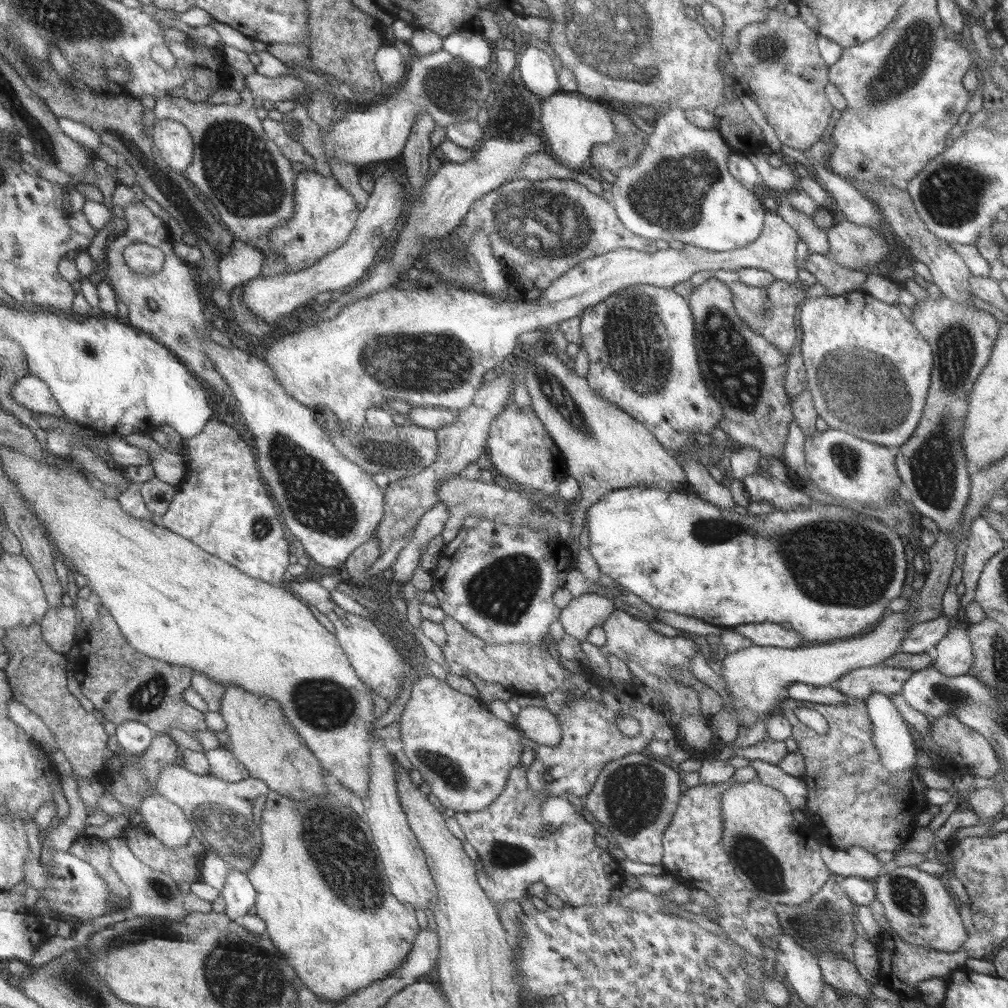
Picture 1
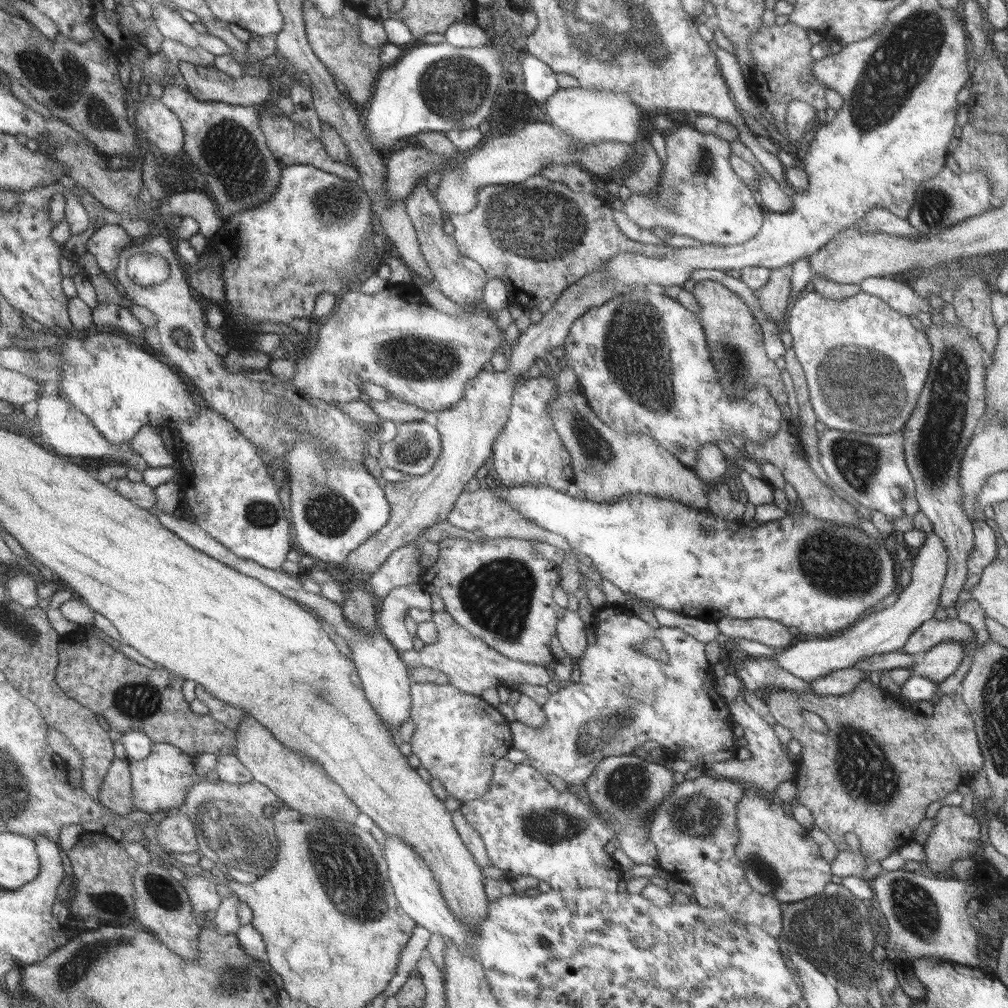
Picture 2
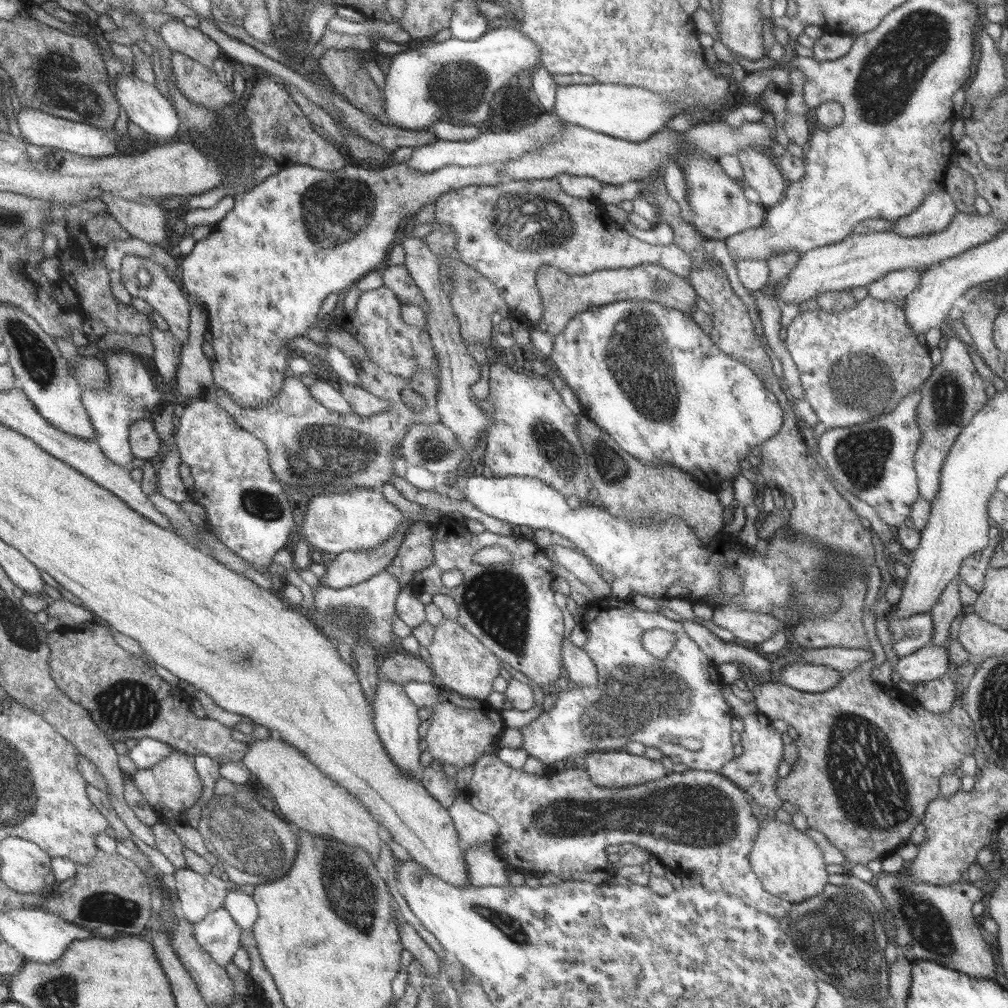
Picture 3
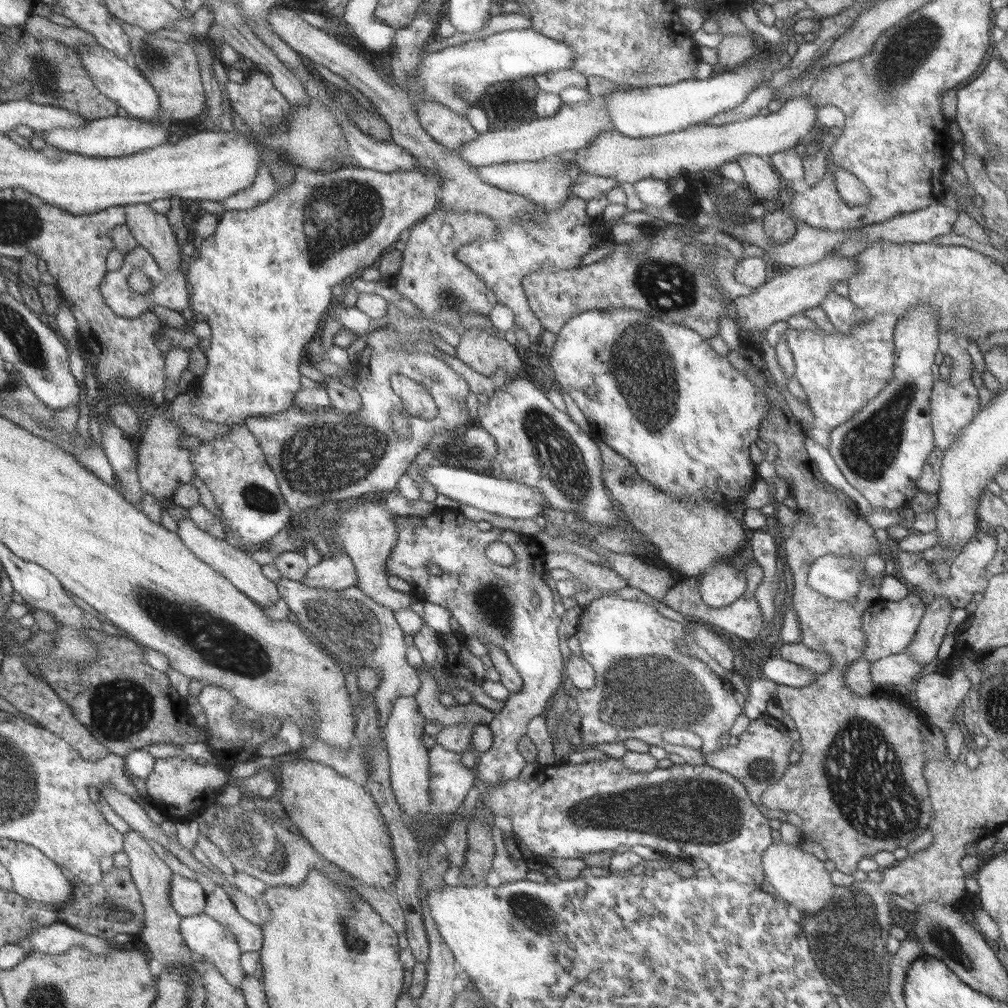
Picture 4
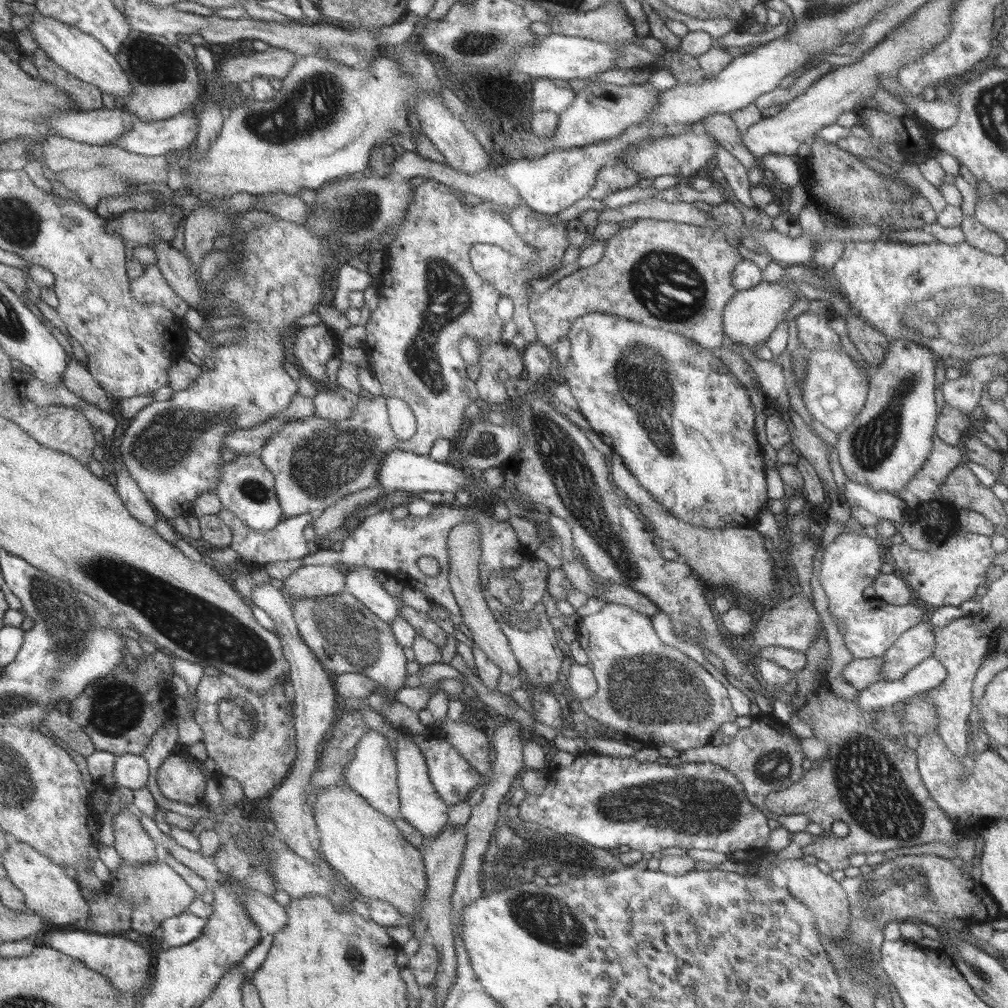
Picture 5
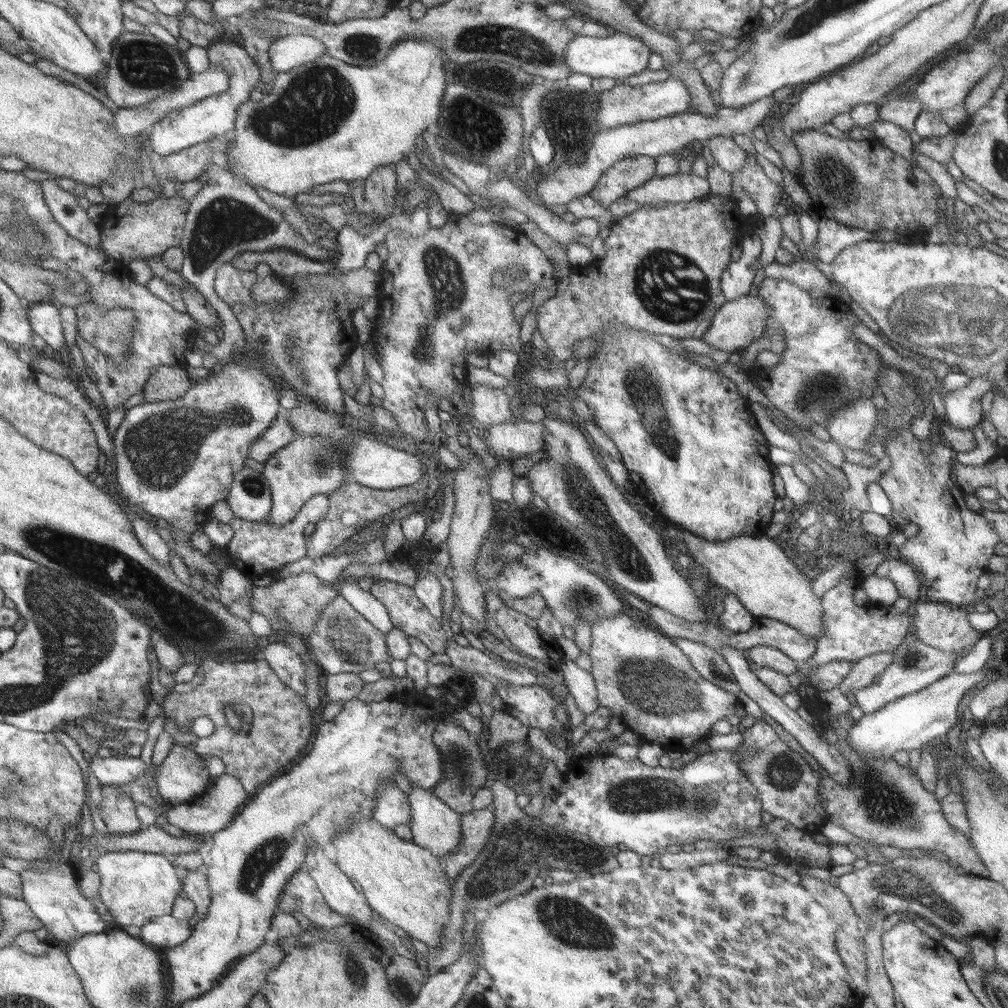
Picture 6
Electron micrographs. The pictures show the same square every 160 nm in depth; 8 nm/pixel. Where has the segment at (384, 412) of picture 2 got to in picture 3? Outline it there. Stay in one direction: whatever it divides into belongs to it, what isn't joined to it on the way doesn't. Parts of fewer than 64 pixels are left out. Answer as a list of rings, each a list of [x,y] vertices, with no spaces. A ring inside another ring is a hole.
[[[333,380],[334,386],[348,401],[352,411],[355,414],[366,416],[374,416],[374,414],[382,414],[390,408],[388,399],[380,399],[369,391],[363,390],[361,387],[354,385],[352,382]]]

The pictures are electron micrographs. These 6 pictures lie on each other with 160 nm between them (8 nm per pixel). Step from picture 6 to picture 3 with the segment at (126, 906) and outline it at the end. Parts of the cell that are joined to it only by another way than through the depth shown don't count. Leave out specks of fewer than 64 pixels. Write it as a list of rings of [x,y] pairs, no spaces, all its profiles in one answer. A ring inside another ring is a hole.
[[[177,869],[176,891],[180,902],[180,915],[194,924],[224,905],[227,896],[227,878],[216,878],[212,874],[200,875],[189,869]]]

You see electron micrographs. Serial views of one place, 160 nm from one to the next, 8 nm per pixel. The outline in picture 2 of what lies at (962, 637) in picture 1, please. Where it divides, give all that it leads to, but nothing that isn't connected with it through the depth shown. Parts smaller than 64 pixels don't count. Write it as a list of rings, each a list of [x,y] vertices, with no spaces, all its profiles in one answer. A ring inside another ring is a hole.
[[[946,641],[933,646],[917,656],[912,673],[936,683],[950,678],[960,668],[967,654],[967,646],[956,641]]]

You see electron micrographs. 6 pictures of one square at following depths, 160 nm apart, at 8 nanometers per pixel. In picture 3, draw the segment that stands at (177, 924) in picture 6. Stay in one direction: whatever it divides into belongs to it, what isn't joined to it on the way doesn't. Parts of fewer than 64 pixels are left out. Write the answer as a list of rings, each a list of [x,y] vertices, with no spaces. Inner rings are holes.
[[[223,907],[208,913],[204,920],[194,923],[194,937],[210,953],[216,964],[226,968],[240,947],[240,926]]]

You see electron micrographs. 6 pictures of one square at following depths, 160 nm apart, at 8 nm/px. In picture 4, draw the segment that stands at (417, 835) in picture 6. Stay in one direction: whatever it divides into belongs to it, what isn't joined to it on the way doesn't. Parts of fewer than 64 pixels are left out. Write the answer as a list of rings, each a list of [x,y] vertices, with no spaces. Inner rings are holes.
[[[413,696],[395,698],[392,712],[384,728],[384,745],[387,749],[390,782],[395,793],[395,799],[407,816],[419,816],[421,812],[432,811],[431,794],[428,794],[428,784],[431,784],[431,772],[428,772],[428,748],[422,744],[422,728],[424,716],[420,713],[417,699]]]

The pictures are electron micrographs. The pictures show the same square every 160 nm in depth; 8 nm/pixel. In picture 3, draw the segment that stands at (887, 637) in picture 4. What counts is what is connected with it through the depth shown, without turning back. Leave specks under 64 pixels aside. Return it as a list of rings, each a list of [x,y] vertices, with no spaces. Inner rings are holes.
[[[929,612],[894,617],[887,622],[892,648],[899,657],[905,657],[932,644],[933,620]]]

